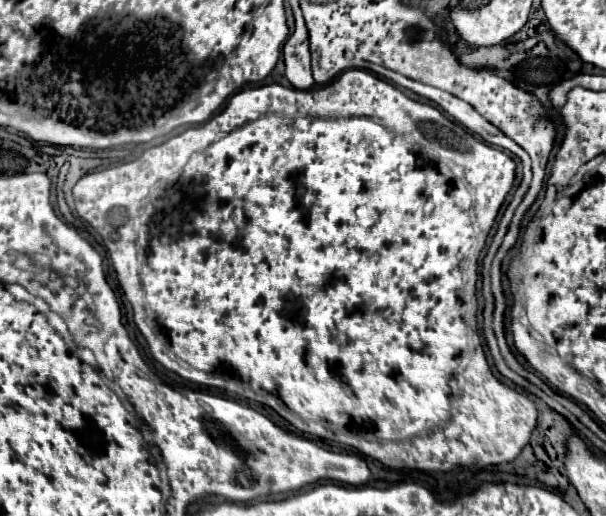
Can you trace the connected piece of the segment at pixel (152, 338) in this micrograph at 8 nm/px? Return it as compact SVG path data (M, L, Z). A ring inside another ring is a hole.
M346 70L346 72L342 72L342 74L340 74L340 76L338 76L338 78L334 78L334 80L332 80L332 82L330 82L330 84L328 84L328 86L322 86L322 88L314 88L314 90L306 90L306 92L302 92L302 90L298 90L298 89L295 89L295 88L292 88L292 87L290 87L290 88L288 88L288 87L285 87L285 86L282 86L282 85L280 85L280 84L266 84L266 86L256 86L256 88L246 88L246 90L242 90L242 92L238 92L238 94L234 94L234 96L232 96L232 98L230 98L230 102L228 102L228 104L226 104L226 108L224 108L224 112L220 112L220 113L219 113L219 114L217 114L217 115L215 115L215 116L214 116L214 117L213 117L213 118L212 118L212 119L211 119L211 120L210 120L210 121L209 121L209 122L208 122L208 123L207 123L207 124L190 124L190 126L188 126L188 124L186 124L186 126L180 126L180 128L174 128L174 130L172 130L172 132L170 132L170 134L166 134L166 136L158 136L158 138L154 138L154 140L150 140L150 142L140 142L140 144L122 144L122 146L114 146L114 148L104 148L104 150L92 150L92 148L76 148L76 146L52 146L52 145L50 145L50 144L43 144L43 143L38 143L38 142L33 142L33 141L32 141L32 140L30 140L30 139L29 139L29 138L27 138L27 137L25 137L25 136L23 136L23 135L20 135L20 134L17 134L17 133L11 133L11 132L9 132L9 133L10 133L10 134L12 134L12 135L10 135L10 136L11 136L11 138L12 138L12 137L13 137L13 138L14 138L14 143L16 143L16 144L19 144L19 138L18 138L18 137L22 137L22 138L24 138L24 139L25 139L25 140L26 140L26 141L29 141L29 142L30 142L30 143L31 143L31 144L34 144L34 146L39 146L39 145L40 145L40 151L41 151L41 152L42 152L42 153L46 153L46 154L48 154L48 155L51 155L51 156L53 156L53 155L55 155L55 154L53 154L53 153L52 153L52 150L51 150L51 148L56 148L56 154L57 154L57 155L58 155L58 154L60 154L60 155L62 155L62 154L70 154L70 155L74 155L74 156L78 156L78 157L82 157L82 158L84 158L84 157L85 157L85 158L86 158L86 157L89 157L89 158L90 158L90 157L93 157L93 158L98 158L98 159L108 159L108 168L104 168L104 170L100 170L100 172L90 172L90 174L86 174L86 176L82 176L82 178L80 178L80 180L78 180L78 182L76 182L76 186L74 186L74 187L73 187L73 190L72 190L72 192L73 192L73 194L74 194L74 206L75 206L75 211L76 211L76 213L77 213L77 215L78 215L78 216L79 216L79 217L80 217L80 218L84 218L84 220L86 220L86 222L88 222L88 224L90 224L90 226L94 226L94 229L96 229L96 230L98 230L98 234L100 234L100 236L102 236L102 238L104 238L104 244L106 244L106 248L107 248L107 253L108 253L108 254L109 254L109 257L110 257L110 258L112 258L112 262L114 262L114 268L116 268L116 272L118 272L118 280L120 280L120 285L121 285L121 289L122 289L122 291L123 291L123 294L124 294L124 296L125 296L125 298L126 298L126 299L127 299L127 301L128 301L128 302L130 302L130 304L131 304L131 306L132 306L132 309L133 309L133 318L134 318L134 322L136 322L136 326L138 326L138 328L140 328L140 332L142 332L142 334L144 334L144 338L146 338L146 342L148 342L148 346L150 346L150 352L152 352L152 356L154 356L154 358L156 358L156 360L158 360L158 362L160 362L160 364L164 364L164 366L168 366L168 370L172 370L172 372L176 372L176 374L182 374L182 378L186 378L186 380L190 380L190 382L196 382L196 384L202 384L202 386L212 386L212 388L222 388L222 390L228 390L228 392L234 392L234 394L240 394L240 396L242 396L242 398L246 398L246 400L256 400L256 402L260 402L260 404L266 404L266 406L270 406L270 408L274 408L274 410L276 410L276 412L278 412L278 414L280 414L280 416L282 416L282 418L284 418L284 420L286 420L286 421L287 421L287 422L289 422L289 423L290 423L290 424L291 424L291 425L292 425L292 426L293 426L293 427L294 427L294 428L295 428L295 429L296 429L296 430L297 430L297 431L299 431L299 432L301 432L301 433L306 433L306 434L310 434L310 435L313 435L313 436L317 436L317 437L319 437L319 438L322 438L322 439L326 439L326 440L331 440L331 441L334 441L334 442L337 442L337 443L341 443L341 444L345 444L345 445L348 445L348 446L351 446L351 447L353 447L353 448L356 448L356 450L357 450L357 451L358 451L358 453L360 453L360 454L362 454L362 455L364 455L364 456L367 456L367 457L371 457L371 458L376 458L376 460L380 460L380 462L382 462L382 464L384 464L384 466L388 466L388 468L412 468L412 470L424 470L424 472L452 472L452 470L456 470L456 468L458 468L458 466L460 466L460 468L468 468L468 466L478 466L478 468L486 468L486 466L492 466L492 464L504 464L504 462L512 462L512 460L514 460L514 458L516 458L516 456L518 456L518 454L520 454L520 452L522 452L522 448L524 448L524 446L526 446L526 444L528 444L528 440L530 440L530 432L532 432L532 430L534 430L534 426L536 426L536 418L538 418L538 414L536 414L536 408L534 408L534 402L532 402L532 400L530 400L530 398L528 398L528 396L526 396L526 394L520 394L520 392L516 392L516 390L514 390L514 388L508 388L508 386L504 386L504 384L500 384L500 382L498 382L498 380L496 380L496 378L494 378L494 374L492 374L492 372L490 372L490 366L488 366L488 362L486 362L486 356L484 356L484 351L483 351L483 347L482 347L482 346L481 346L481 339L480 339L480 336L479 336L479 333L478 333L478 327L477 327L477 318L476 318L476 314L477 314L477 310L478 310L478 307L477 307L477 301L476 301L476 295L475 295L475 292L476 292L476 282L477 282L477 279L478 279L478 275L479 275L479 274L478 274L478 262L479 262L479 258L480 258L480 253L481 253L481 251L482 251L482 249L483 249L483 248L484 248L484 246L485 246L485 242L486 242L486 238L487 238L487 235L488 235L488 232L490 232L490 228L492 228L492 224L494 224L494 218L496 218L496 216L498 216L498 210L500 210L500 206L502 206L502 202L504 202L504 198L506 198L506 194L508 194L508 192L510 192L510 188L512 188L512 184L514 184L514 168L516 168L516 164L514 164L514 160L512 160L512 158L510 158L510 156L508 156L508 154L504 154L504 152L502 152L502 150L498 150L498 148L494 148L494 146L490 146L490 144L484 144L484 142L482 142L482 140L478 140L478 138L474 138L474 136L472 136L472 134L470 134L470 132L466 132L466 128L462 128L462 126L460 126L460 124L454 124L454 122L448 122L448 118L444 118L444 116L442 116L442 114L440 114L440 110L438 110L438 108L434 108L434 106L430 106L430 104L426 104L426 106L424 106L424 102L416 102L416 100L410 100L410 98L408 98L408 96L404 96L404 94L402 94L402 92L400 92L400 90L398 90L398 88L394 88L394 86L392 86L392 84L390 84L390 82L386 82L386 80L382 80L382 78L378 78L378 76L374 76L374 74L370 74L370 72L366 72L366 70ZM441 156L455 156L455 165L444 165L444 164L441 164L441 163L444 163L444 161L446 161L446 162L447 162L447 161L449 161L449 160L448 160L448 159L447 159L447 158L445 158L445 157L441 157ZM149 228L158 228L158 236L152 236L152 235L151 235L151 234L150 234L150 233L149 233Z

